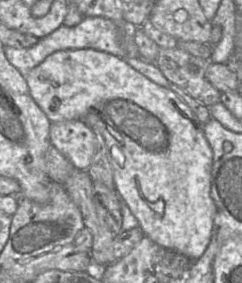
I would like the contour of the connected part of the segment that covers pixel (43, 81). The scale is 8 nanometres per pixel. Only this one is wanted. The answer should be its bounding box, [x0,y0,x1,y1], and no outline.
[25,48,216,261]

